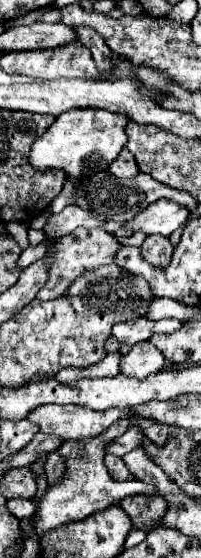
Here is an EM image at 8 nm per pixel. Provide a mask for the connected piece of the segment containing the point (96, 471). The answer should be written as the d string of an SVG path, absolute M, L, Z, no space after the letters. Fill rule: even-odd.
M115 423L115 427L111 427L111 431L107 431L101 437L95 439L79 439L77 443L69 443L65 441L57 451L61 457L67 459L67 471L61 483L53 485L47 489L45 497L39 503L39 515L35 519L35 531L37 535L43 535L43 531L59 527L63 523L73 523L73 521L81 521L97 511L103 511L115 503L119 503L125 497L133 497L133 495L155 495L157 489L151 483L143 483L135 477L129 477L127 481L115 481L111 479L111 475L107 473L105 465L103 465L103 457L105 457L105 443L109 443L111 439L123 435L129 427L127 423ZM81 453L81 455L75 455Z

